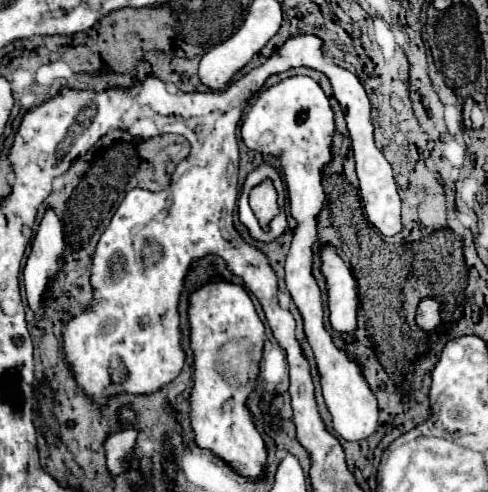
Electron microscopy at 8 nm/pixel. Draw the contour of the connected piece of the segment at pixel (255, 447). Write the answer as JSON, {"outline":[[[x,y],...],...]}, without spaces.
{"outline":[[[225,280],[199,288],[191,296],[189,322],[191,322],[191,348],[195,354],[195,366],[193,366],[195,378],[193,378],[193,392],[189,398],[195,442],[201,448],[213,450],[219,458],[223,458],[243,476],[249,474],[249,470],[245,468],[265,468],[267,460],[265,442],[259,430],[255,428],[255,424],[251,422],[251,414],[245,406],[247,394],[251,392],[251,388],[255,388],[255,378],[259,374],[259,360],[265,342],[265,326],[259,320],[247,290],[243,286],[235,286]]]}

